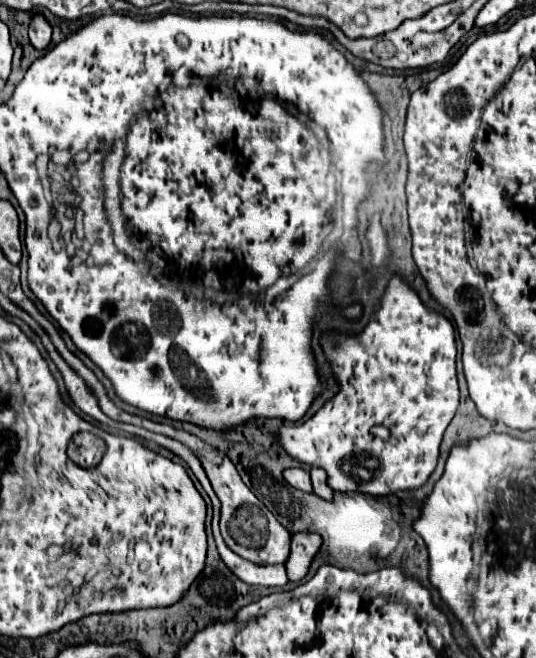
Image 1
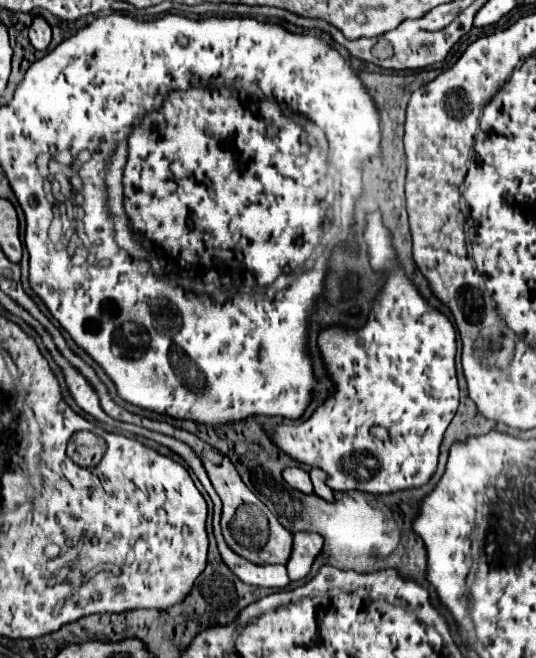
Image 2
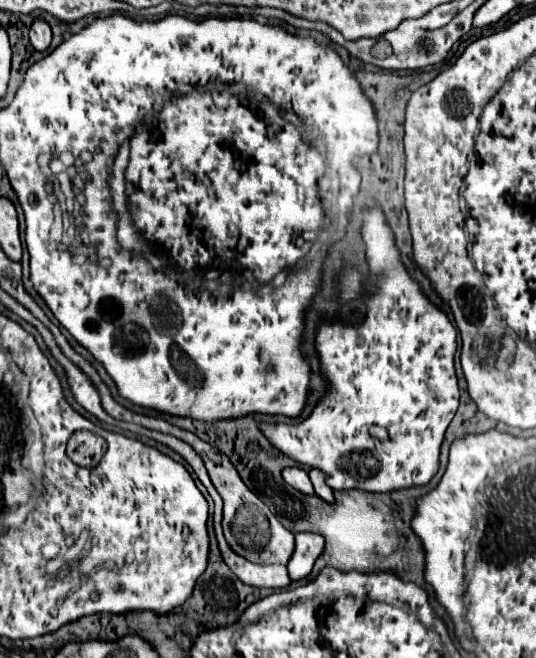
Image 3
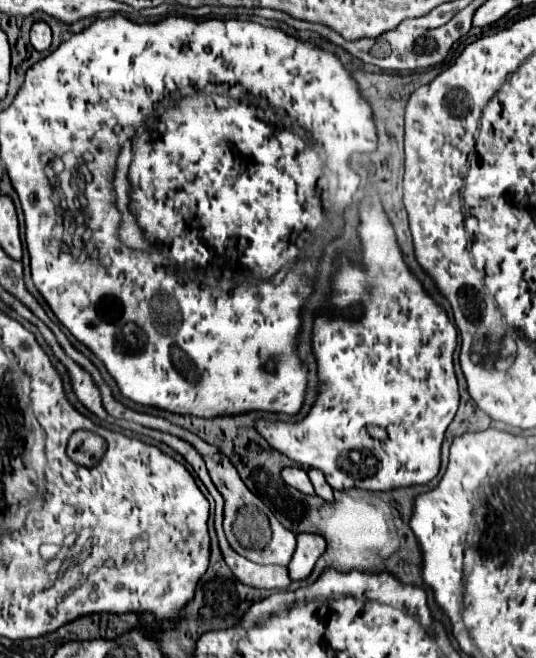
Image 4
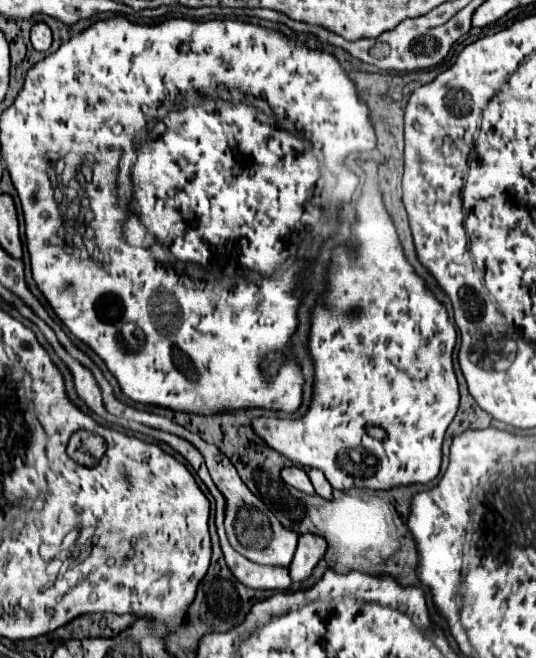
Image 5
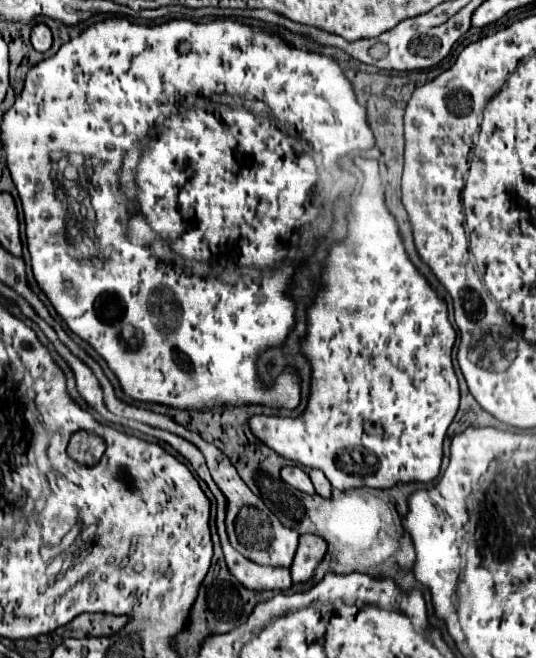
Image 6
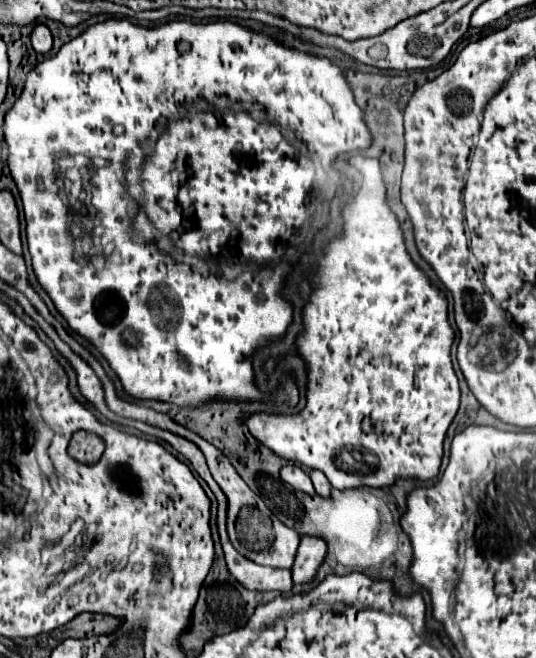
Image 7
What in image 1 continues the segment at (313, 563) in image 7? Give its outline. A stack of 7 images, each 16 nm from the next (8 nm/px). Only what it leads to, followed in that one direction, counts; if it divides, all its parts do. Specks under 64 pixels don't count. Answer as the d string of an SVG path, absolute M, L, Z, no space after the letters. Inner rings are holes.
M310 532L292 534L292 552L286 560L288 578L292 582L298 582L308 574L314 556L320 552L320 546L322 546L322 538L318 534L310 534Z

